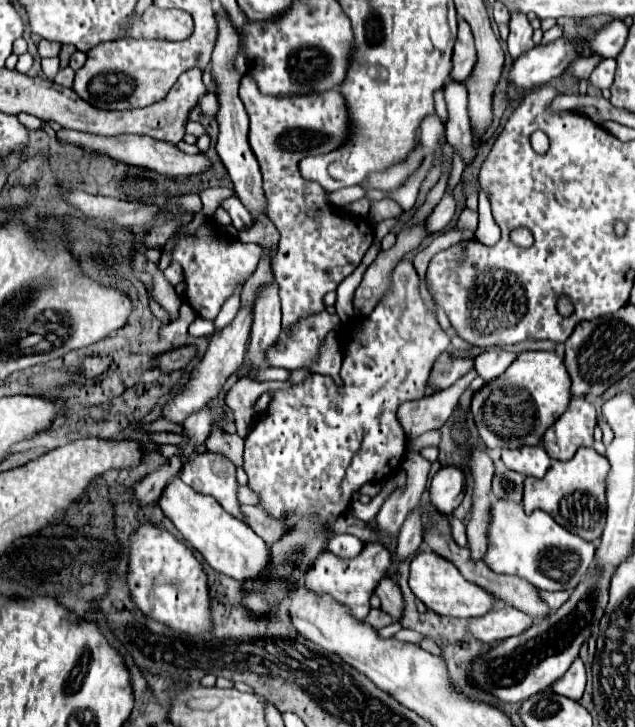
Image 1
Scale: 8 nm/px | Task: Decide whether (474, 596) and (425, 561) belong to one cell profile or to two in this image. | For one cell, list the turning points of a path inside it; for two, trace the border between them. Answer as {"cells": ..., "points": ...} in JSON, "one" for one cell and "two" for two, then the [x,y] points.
{"cells":"one","points":[[448,580]]}

